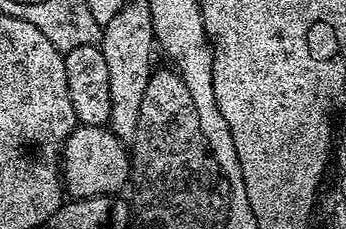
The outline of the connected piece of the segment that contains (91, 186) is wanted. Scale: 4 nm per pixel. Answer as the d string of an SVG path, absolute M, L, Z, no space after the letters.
M82 125L71 131L63 150L63 185L70 198L116 194L131 177L131 153L126 142L100 125Z

